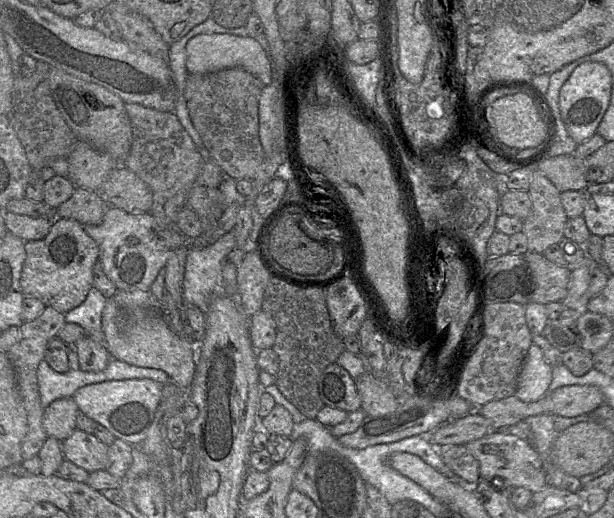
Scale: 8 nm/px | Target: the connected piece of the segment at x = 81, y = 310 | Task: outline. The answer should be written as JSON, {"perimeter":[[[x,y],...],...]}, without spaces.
{"perimeter":[[[92,287],[84,302],[78,307],[66,312],[66,323],[76,323],[83,327],[86,335],[99,341],[106,347],[105,336],[102,330],[102,313],[107,299],[104,295]]]}

